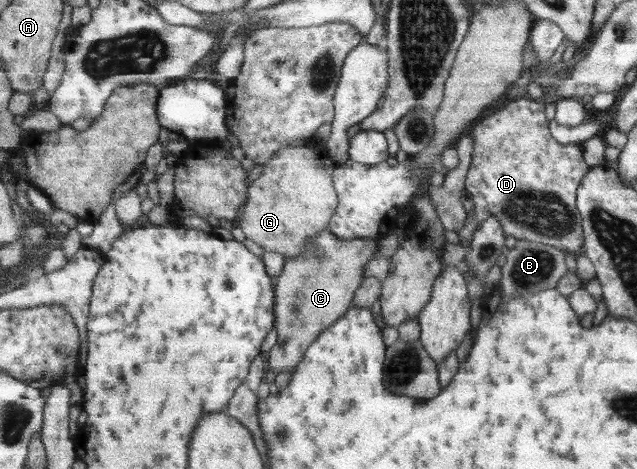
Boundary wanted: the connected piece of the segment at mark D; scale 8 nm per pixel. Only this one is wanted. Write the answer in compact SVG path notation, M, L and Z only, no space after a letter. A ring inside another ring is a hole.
M517 97L513 100L505 102L503 105L498 106L493 111L481 116L475 123L473 123L473 129L471 129L471 140L473 140L473 149L471 153L470 163L466 176L464 179L464 189L469 194L473 207L468 211L464 224L456 231L459 244L467 248L468 243L471 241L474 229L479 227L479 224L487 217L492 215L497 218L501 231L504 235L511 235L513 239L522 239L523 241L535 241L537 243L543 243L543 245L550 245L561 250L566 254L574 254L579 251L579 248L583 243L582 227L580 224L580 215L576 210L576 190L581 183L581 177L587 173L590 168L582 159L582 153L579 145L560 145L557 141L553 140L548 131L548 121L545 119L545 112L543 112L545 101L543 100L531 100L529 97Z

